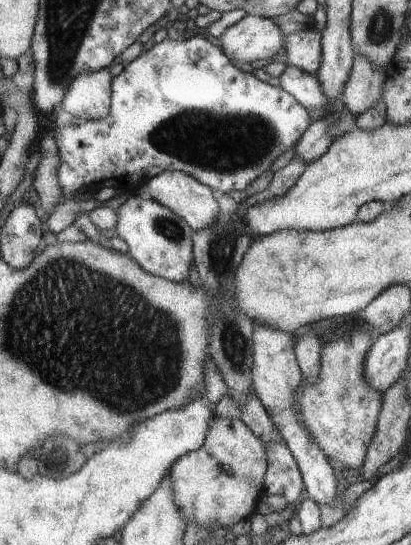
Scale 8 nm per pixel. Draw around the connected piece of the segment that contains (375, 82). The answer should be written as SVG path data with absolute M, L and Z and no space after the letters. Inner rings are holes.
M354 53L352 62L338 100L356 117L381 99L386 77L385 68L375 68L361 54Z

